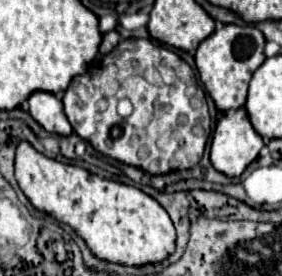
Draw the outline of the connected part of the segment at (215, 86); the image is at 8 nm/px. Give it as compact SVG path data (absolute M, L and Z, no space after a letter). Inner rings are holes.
M225 24L219 30L215 30L209 38L205 38L197 52L195 52L195 64L199 70L199 78L211 98L215 100L219 110L235 110L245 104L247 98L247 88L251 82L253 72L263 64L265 54L265 38L255 26L235 26L235 24Z

